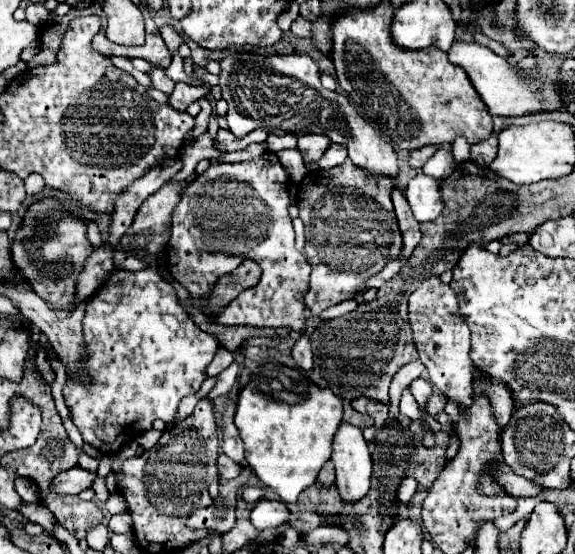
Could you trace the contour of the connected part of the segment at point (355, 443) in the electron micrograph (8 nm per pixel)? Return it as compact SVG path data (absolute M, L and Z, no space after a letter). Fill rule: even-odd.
M343 423L335 435L333 457L335 487L345 503L363 499L371 485L373 461L361 429Z

